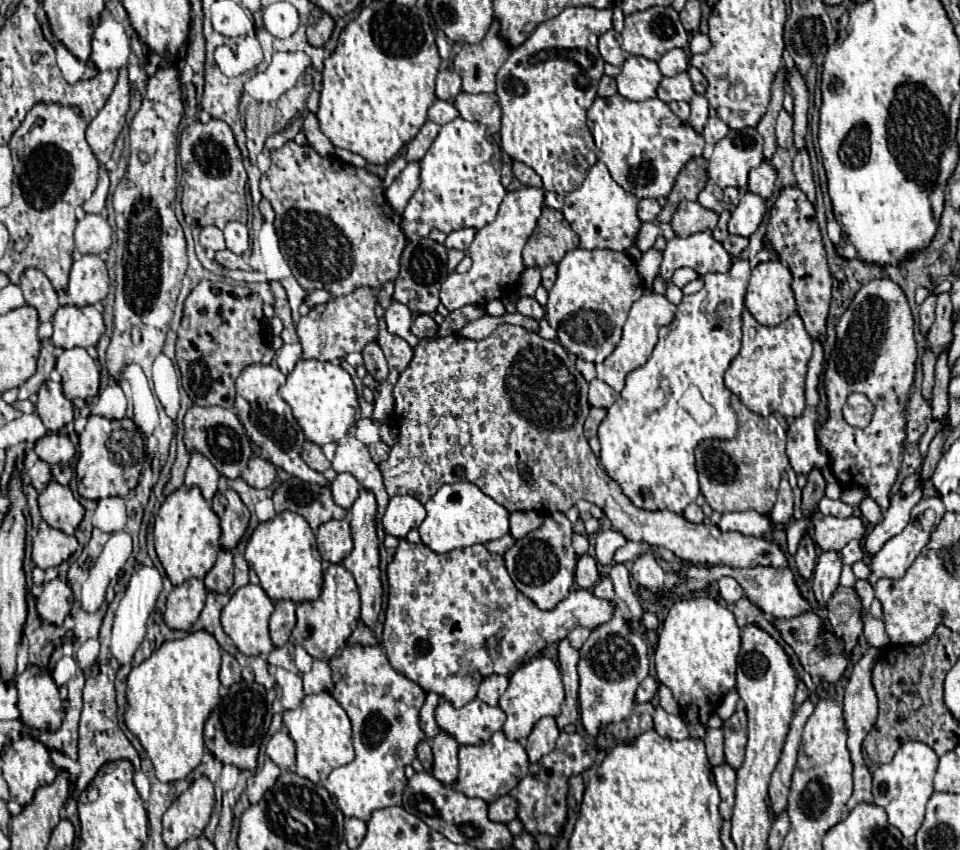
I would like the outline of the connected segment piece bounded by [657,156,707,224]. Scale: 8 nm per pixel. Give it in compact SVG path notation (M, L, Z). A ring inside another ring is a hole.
M703 156L689 160L689 164L685 164L681 174L677 176L671 194L667 196L667 206L661 210L657 220L669 224L679 202L685 198L695 200L699 192L705 188L705 182L707 182L707 160Z

